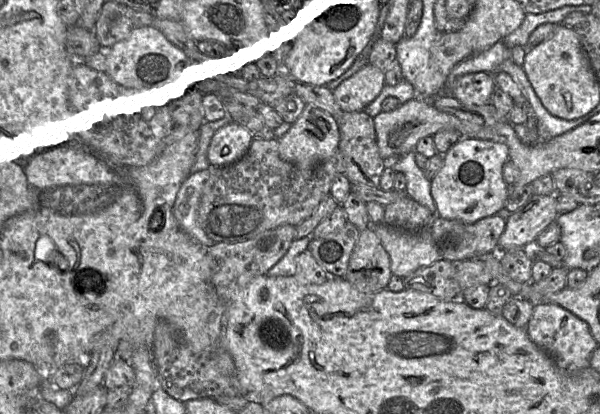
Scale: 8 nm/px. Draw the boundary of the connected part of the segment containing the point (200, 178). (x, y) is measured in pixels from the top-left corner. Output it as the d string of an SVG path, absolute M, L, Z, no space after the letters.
M208 169L191 173L181 184L173 205L173 214L180 229L206 249L215 242L200 226L198 208L202 189L208 177Z

